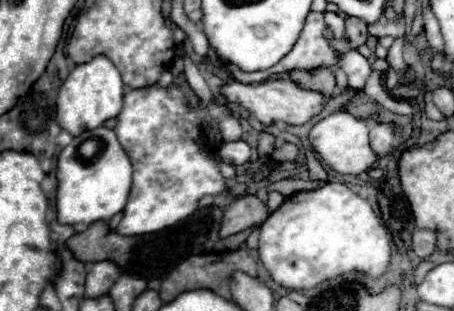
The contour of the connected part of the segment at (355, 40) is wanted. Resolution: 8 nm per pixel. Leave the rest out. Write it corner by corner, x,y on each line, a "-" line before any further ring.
348,16
344,22
346,22
346,28
344,28
344,38
340,40
340,50
348,52
366,44
366,38
368,38
366,22
354,16

